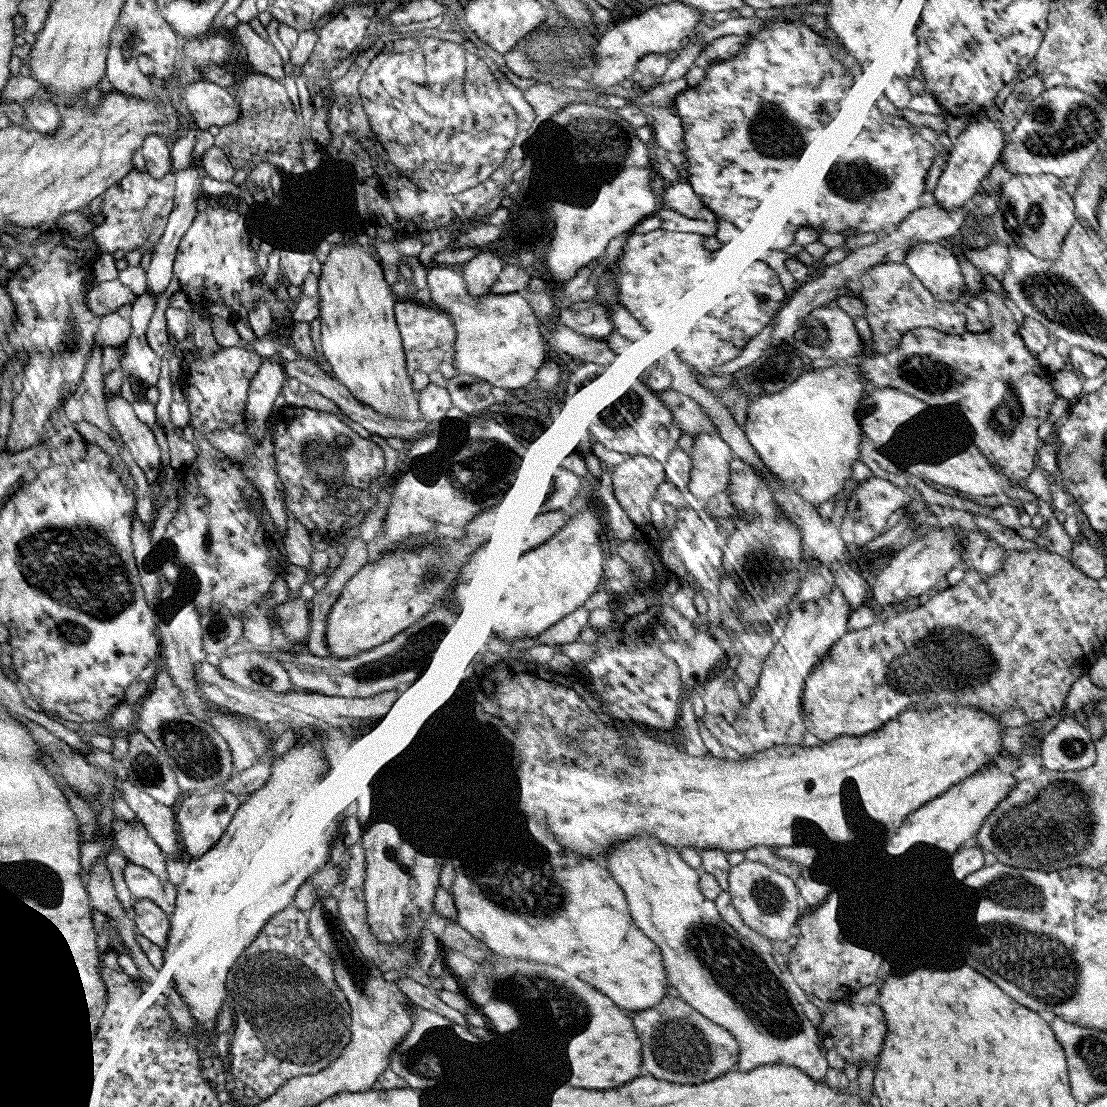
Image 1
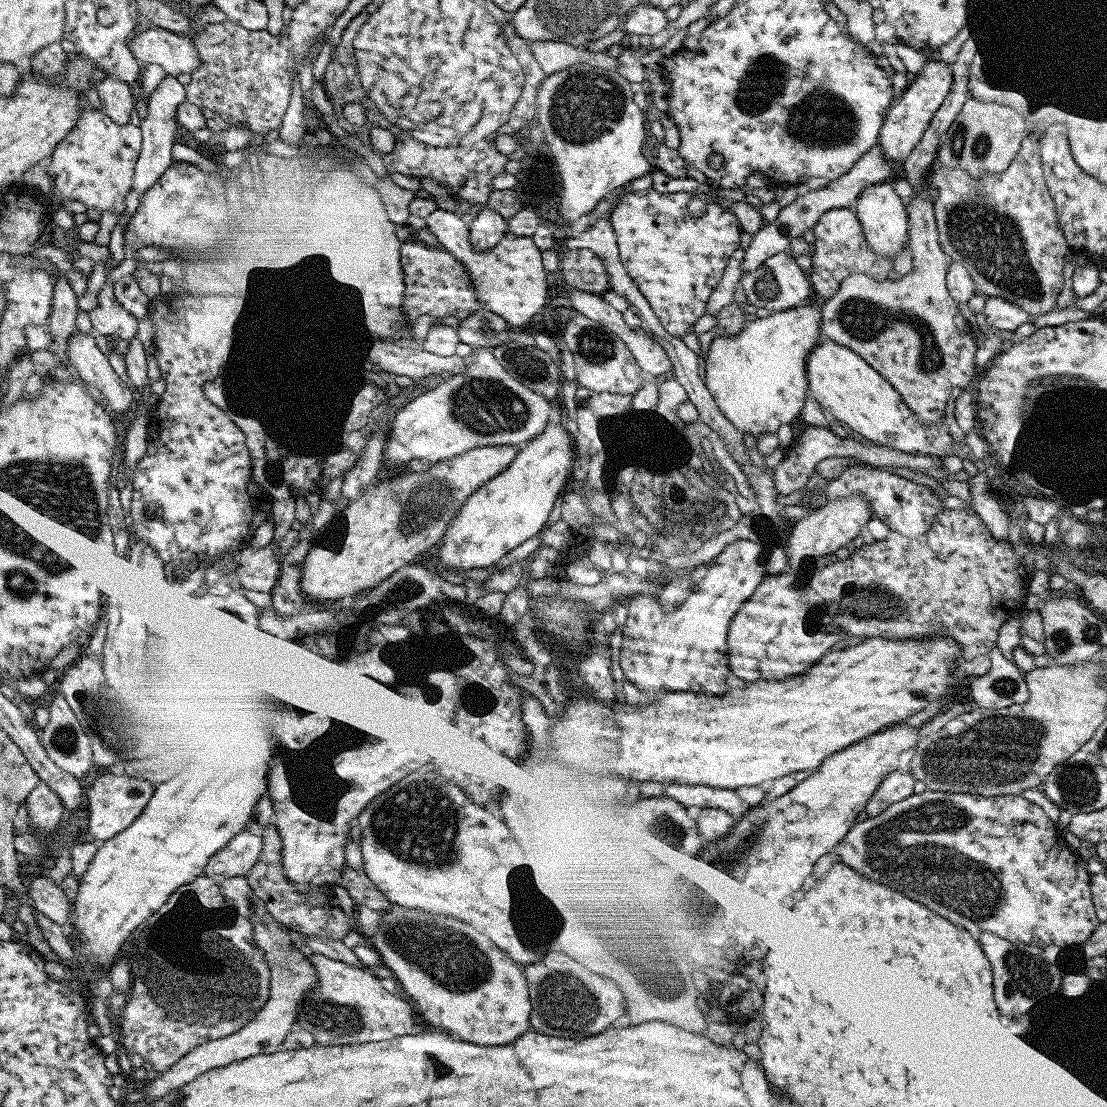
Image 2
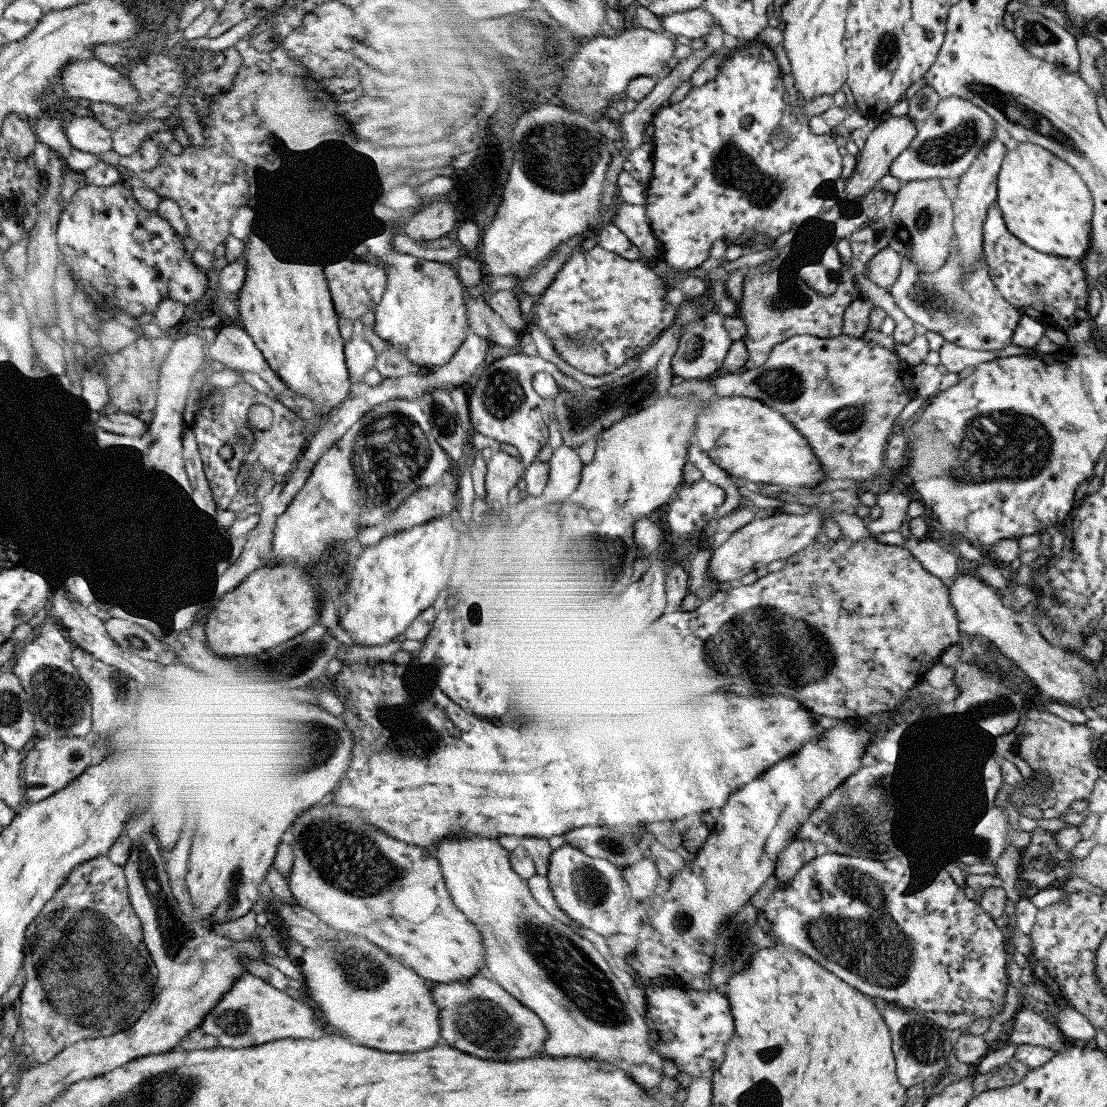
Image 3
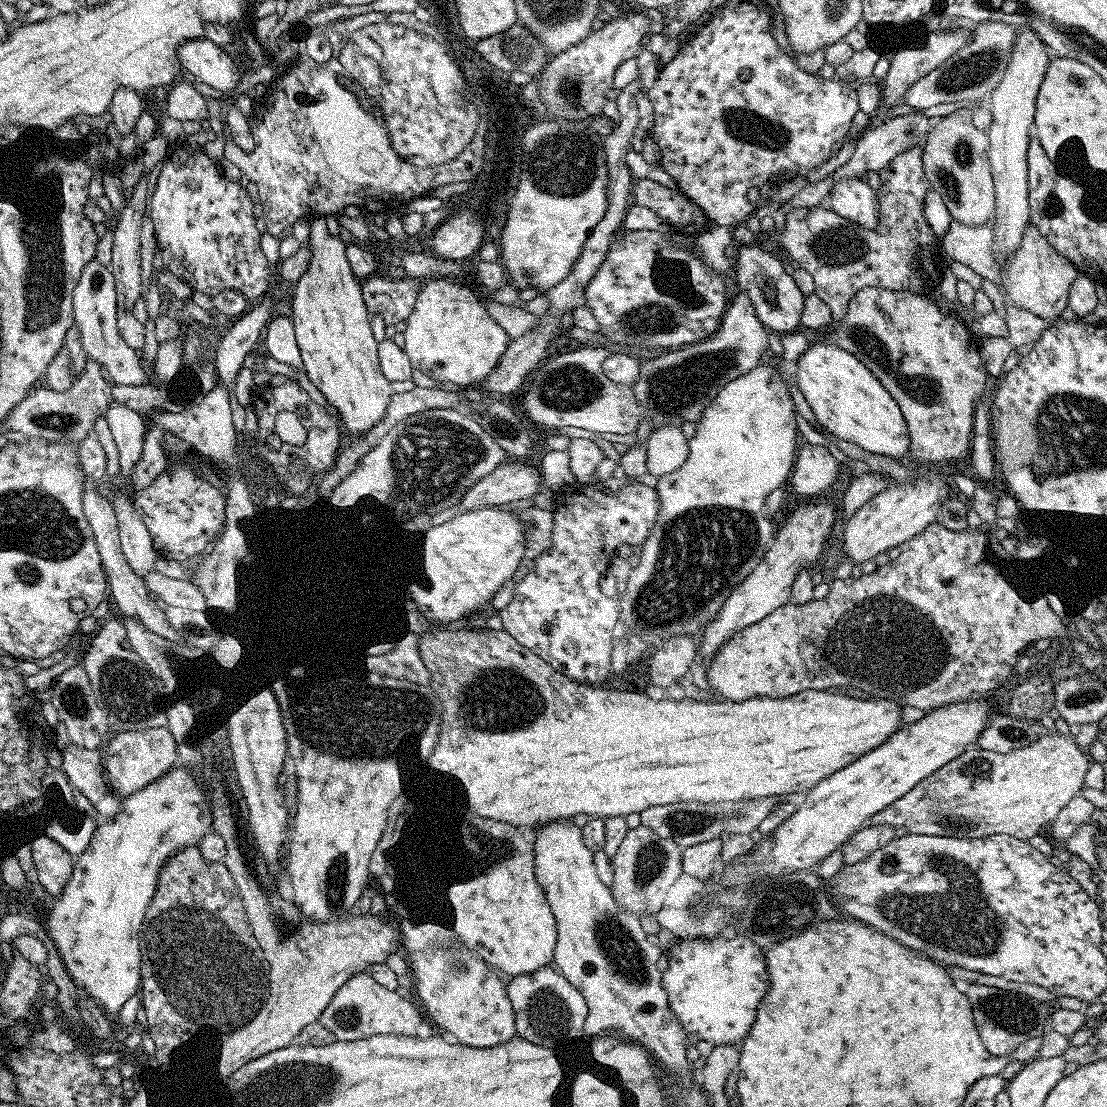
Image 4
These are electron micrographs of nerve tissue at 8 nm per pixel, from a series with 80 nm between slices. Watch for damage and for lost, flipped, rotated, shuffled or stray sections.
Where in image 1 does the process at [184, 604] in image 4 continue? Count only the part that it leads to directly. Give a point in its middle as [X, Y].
[427, 643]

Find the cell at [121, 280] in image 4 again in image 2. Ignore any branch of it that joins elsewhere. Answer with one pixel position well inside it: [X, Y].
[161, 129]

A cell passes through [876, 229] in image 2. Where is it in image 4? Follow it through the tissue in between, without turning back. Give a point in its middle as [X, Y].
[855, 201]

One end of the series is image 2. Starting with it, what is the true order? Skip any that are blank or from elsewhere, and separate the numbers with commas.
2, 1, 3, 4

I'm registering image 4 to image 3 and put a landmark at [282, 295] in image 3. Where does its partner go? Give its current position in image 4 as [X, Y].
[326, 302]

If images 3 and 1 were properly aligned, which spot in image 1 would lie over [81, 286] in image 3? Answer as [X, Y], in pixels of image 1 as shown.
[187, 300]

